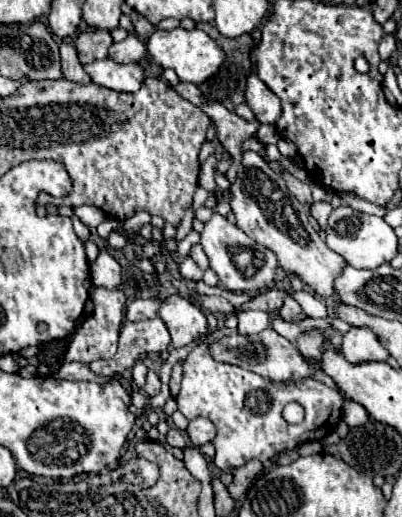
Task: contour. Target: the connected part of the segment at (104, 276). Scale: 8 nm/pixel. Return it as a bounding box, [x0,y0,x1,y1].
[91,247,121,289]

